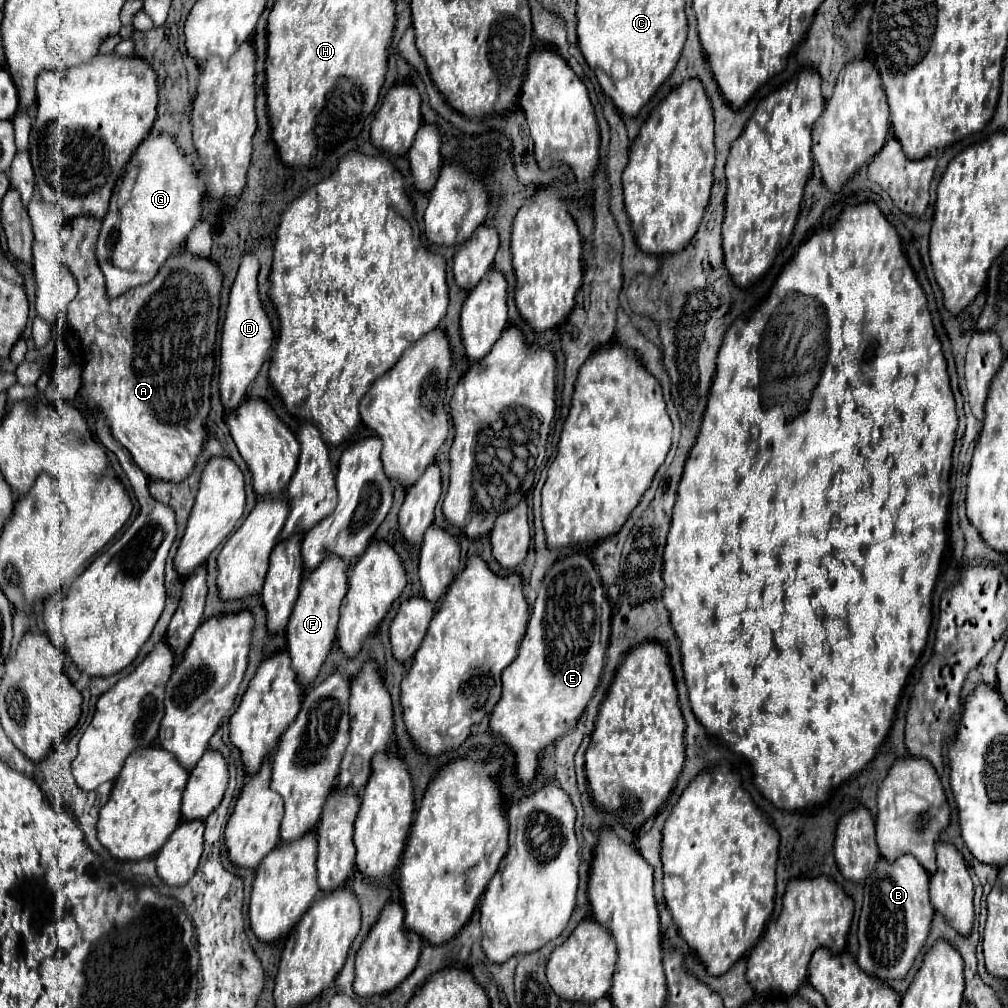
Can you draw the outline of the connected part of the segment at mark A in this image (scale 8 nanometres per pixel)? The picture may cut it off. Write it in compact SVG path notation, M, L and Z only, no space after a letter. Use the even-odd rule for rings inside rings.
M79 216L79 218L73 218L69 220L67 224L63 224L61 228L61 240L63 240L63 252L59 256L61 264L67 266L67 270L75 276L77 284L79 284L79 292L77 296L69 302L69 310L67 310L67 326L71 326L71 330L77 334L79 342L81 342L81 354L85 356L85 368L83 368L83 374L81 374L81 388L79 388L79 394L85 398L87 396L87 402L89 406L97 406L105 412L107 416L107 424L109 424L109 430L113 434L113 438L127 448L127 452L131 454L133 462L153 480L163 480L163 482L173 482L173 484L179 484L183 478L187 478L187 474L191 472L191 468L195 466L197 462L197 456L201 452L201 446L205 442L205 418L209 414L209 396L211 396L211 378L213 378L213 370L215 370L215 340L217 340L217 322L219 322L219 294L221 294L221 268L209 260L209 258L201 258L201 256L195 256L191 254L187 248L183 248L179 254L173 254L171 258L167 258L167 262L163 262L163 266L159 268L157 276L143 284L143 286L137 286L117 298L109 298L107 294L107 288L105 288L105 278L103 278L103 272L99 268L99 262L97 262L97 256L95 256L95 242L99 238L99 228L101 228L101 218L87 218L87 216Z

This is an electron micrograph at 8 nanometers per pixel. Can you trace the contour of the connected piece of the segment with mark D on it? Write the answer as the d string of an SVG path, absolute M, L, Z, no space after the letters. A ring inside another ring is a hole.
M245 252L241 256L239 272L233 280L233 288L229 292L229 306L223 324L223 338L221 338L221 400L225 410L237 408L245 394L255 380L257 372L261 370L265 356L273 344L273 322L269 312L265 310L261 296L259 296L259 258L255 252Z

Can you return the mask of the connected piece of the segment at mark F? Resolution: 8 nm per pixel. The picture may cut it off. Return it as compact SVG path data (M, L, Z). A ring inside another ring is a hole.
M327 552L323 562L301 580L299 598L287 624L287 650L293 662L293 670L297 672L297 678L303 686L309 686L317 678L321 664L337 640L339 610L347 594L347 570L349 562L343 562L343 558Z

